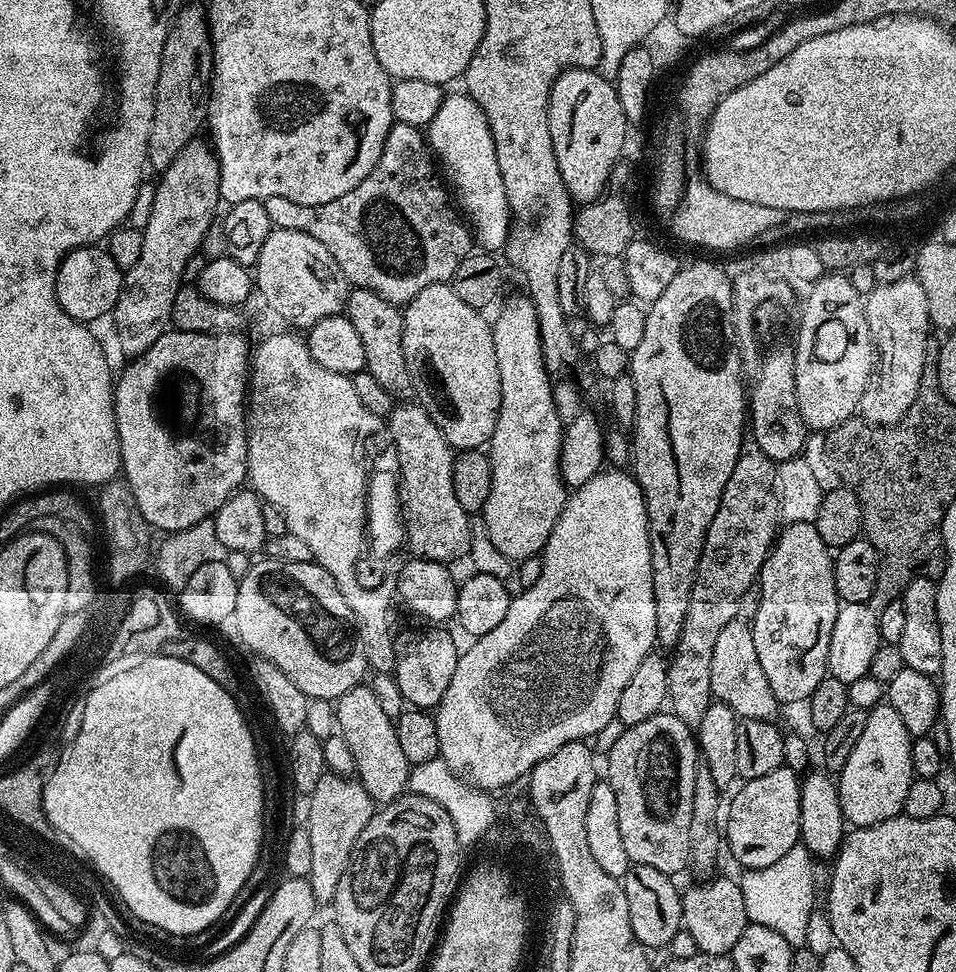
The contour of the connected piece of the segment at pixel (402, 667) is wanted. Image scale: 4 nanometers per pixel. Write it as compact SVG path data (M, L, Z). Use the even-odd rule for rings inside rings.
M424 626L421 632L404 632L395 637L396 671L398 690L402 690L405 701L413 708L435 709L440 703L450 678L454 678L454 666L458 666L461 649L456 648L456 640L448 632L440 632L439 627Z

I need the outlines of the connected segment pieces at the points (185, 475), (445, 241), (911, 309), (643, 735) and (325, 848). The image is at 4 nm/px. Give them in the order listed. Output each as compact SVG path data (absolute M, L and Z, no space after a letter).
M167 330L162 333L153 345L150 346L145 353L135 357L131 361L132 364L124 373L119 373L118 379L114 384L114 391L116 394L116 429L118 430L118 438L120 439L120 462L122 465L122 476L127 481L130 490L133 491L134 498L137 500L138 509L141 510L142 516L146 522L151 525L153 529L161 528L162 533L171 534L186 530L188 527L194 526L198 522L207 520L216 515L216 512L222 506L222 502L226 502L226 498L230 498L235 492L240 491L242 485L245 483L248 475L248 422L246 419L246 397L248 395L248 374L250 371L250 344L240 337L239 331L235 332L181 332L179 330Z
M393 123L392 129L386 134L384 149L374 166L374 170L370 174L366 174L366 178L362 178L362 182L358 182L358 186L354 186L354 190L350 190L350 194L342 194L342 198L334 198L334 202L322 202L322 206L302 206L302 202L290 202L290 198L266 198L263 201L266 206L266 214L270 214L273 228L302 230L306 234L310 234L310 238L318 238L318 242L322 242L322 246L326 246L326 250L330 250L334 262L338 262L338 266L344 277L348 279L349 285L374 290L374 294L386 298L391 304L403 306L416 297L419 292L426 290L426 286L451 281L454 270L458 270L460 263L470 255L474 248L474 237L469 225L465 223L461 213L454 207L453 201L450 199L449 189L447 187L445 187L446 189L440 188L440 180L436 177L436 172L438 173L438 168L434 163L434 157L429 149L425 133L414 126Z
M915 275L889 284L877 283L864 300L868 332L874 337L874 371L860 399L859 415L877 426L897 424L922 390L922 370L929 363L928 307Z
M661 710L658 714L654 714L650 718L646 718L646 722L638 722L637 724L629 724L625 727L621 737L608 754L608 773L606 779L610 786L614 786L614 798L618 798L618 830L622 830L622 843L626 845L626 854L632 864L641 864L642 866L654 866L654 870L662 870L662 874L675 877L676 872L680 872L690 864L692 855L692 843L690 842L690 814L694 806L694 778L698 771L698 745L693 729L690 727L689 721L679 720L671 710Z
M329 770L325 771L322 778L318 778L318 786L314 786L307 800L306 827L310 838L311 861L306 879L312 884L317 902L330 902L338 890L338 882L342 882L342 874L346 874L354 842L358 842L358 834L362 834L362 830L366 830L366 822L370 822L374 802L360 785L359 779L338 776Z

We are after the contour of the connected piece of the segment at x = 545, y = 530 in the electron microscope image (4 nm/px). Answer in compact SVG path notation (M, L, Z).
M527 295L514 297L497 314L496 320L494 316L492 337L494 354L498 358L498 374L502 382L502 402L494 434L486 448L490 462L490 495L486 498L482 519L486 534L490 534L490 542L494 542L494 546L498 546L498 550L502 550L506 558L519 562L543 553L568 500L569 493L566 491L564 478L560 475L560 447L564 442L566 425L554 406L554 380L544 364L538 314Z

